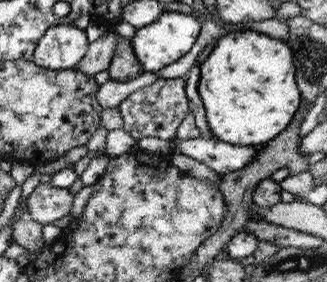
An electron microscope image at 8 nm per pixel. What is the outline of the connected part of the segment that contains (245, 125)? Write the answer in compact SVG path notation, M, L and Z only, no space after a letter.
M247 29L219 37L207 57L199 63L197 85L197 92L204 105L206 121L212 135L218 137L218 141L230 145L251 147L274 139L290 123L301 100L299 89L294 83L295 71L296 68L292 65L292 52L281 40Z

